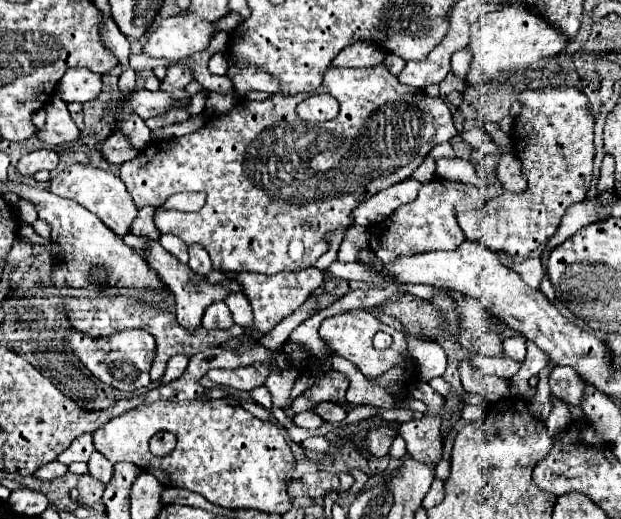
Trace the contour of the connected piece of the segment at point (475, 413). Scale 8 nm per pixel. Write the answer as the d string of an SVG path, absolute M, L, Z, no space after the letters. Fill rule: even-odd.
M466 403L460 411L460 417L466 419L466 421L476 421L476 419L482 419L484 415L484 407L482 405L474 405L474 403Z

